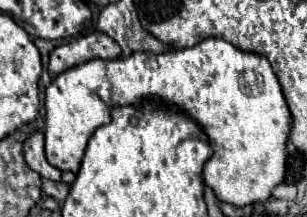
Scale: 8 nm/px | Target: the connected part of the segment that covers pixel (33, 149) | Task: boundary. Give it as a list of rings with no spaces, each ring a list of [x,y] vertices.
[[[32,131],[26,141],[24,141],[24,159],[28,163],[28,167],[36,173],[40,173],[42,177],[48,177],[52,181],[60,181],[60,171],[56,167],[52,167],[46,157],[44,157],[44,133],[42,131]]]

